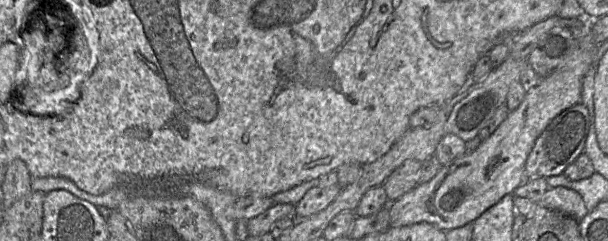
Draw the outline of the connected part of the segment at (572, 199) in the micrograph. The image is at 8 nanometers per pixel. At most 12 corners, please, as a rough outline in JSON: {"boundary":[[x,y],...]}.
{"boundary":[[549,187],[537,203],[581,220],[588,213],[582,196]]}

